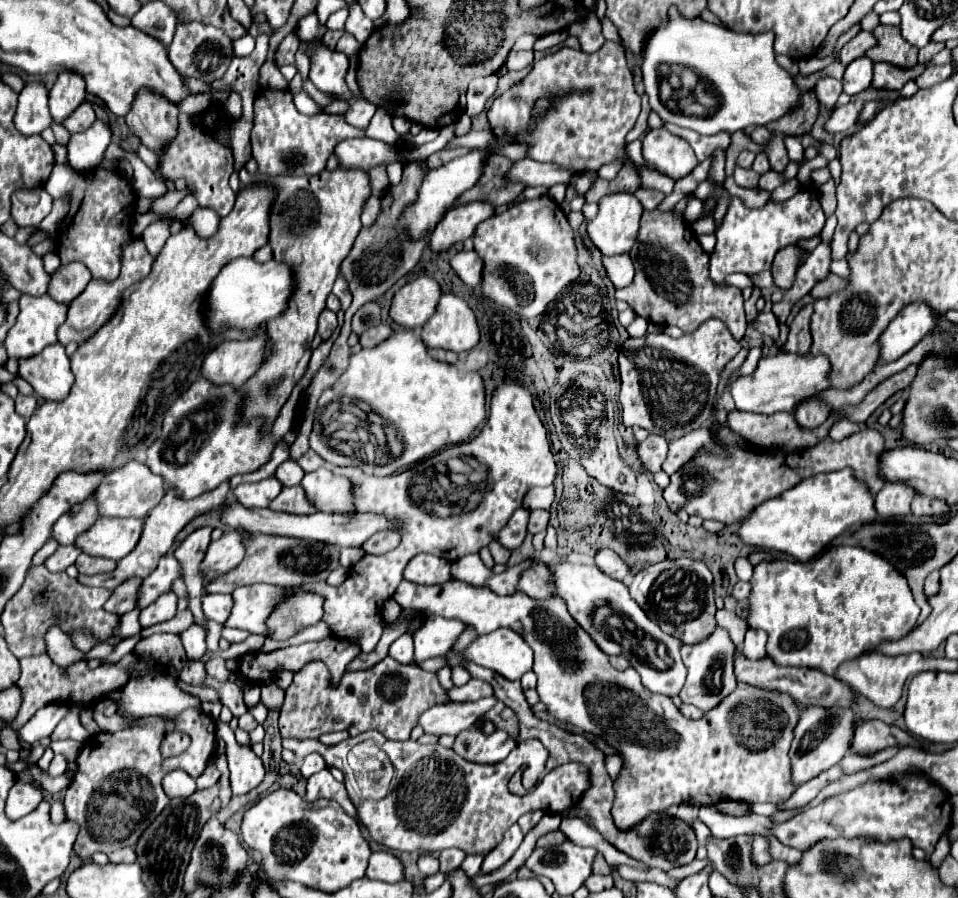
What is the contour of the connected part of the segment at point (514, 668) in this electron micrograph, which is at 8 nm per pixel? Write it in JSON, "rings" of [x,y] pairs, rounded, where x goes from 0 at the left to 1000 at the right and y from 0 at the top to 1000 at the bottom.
{"rings":[[[521,699],[513,706],[506,706],[506,708],[498,708],[487,722],[483,722],[481,726],[477,724],[471,724],[467,728],[462,728],[462,733],[467,735],[467,742],[469,744],[475,744],[475,742],[485,742],[490,737],[498,739],[498,742],[504,742],[504,744],[510,744],[519,751],[523,751],[525,755],[531,755],[531,757],[542,757],[548,748],[554,746],[556,742],[556,724],[552,722],[552,717],[535,702],[531,699]]]}

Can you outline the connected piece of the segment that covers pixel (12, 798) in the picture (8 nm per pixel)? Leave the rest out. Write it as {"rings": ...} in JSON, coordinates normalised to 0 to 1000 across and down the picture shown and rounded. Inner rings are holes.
{"rings":[[[16,871],[16,875],[9,880],[9,889],[7,889],[7,909],[11,913],[24,911],[30,904],[34,904],[43,891],[45,891],[45,884],[41,878],[37,878],[34,873]]]}

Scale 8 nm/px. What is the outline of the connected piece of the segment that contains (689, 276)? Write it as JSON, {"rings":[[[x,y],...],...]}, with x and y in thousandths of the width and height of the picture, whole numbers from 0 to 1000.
{"rings":[[[671,236],[669,254],[657,285],[663,296],[663,312],[654,321],[644,323],[642,334],[654,336],[665,352],[688,363],[707,363],[715,372],[728,367],[728,361],[740,354],[751,354],[759,361],[767,379],[778,374],[780,356],[773,323],[742,312],[740,283],[732,276],[725,258],[713,243],[703,236]]]}

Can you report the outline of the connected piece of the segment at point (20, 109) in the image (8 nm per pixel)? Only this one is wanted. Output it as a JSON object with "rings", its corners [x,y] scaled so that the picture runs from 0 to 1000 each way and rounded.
{"rings":[[[30,91],[20,105],[20,116],[16,122],[16,143],[26,149],[41,149],[55,136],[49,118],[49,98],[43,91]]]}

